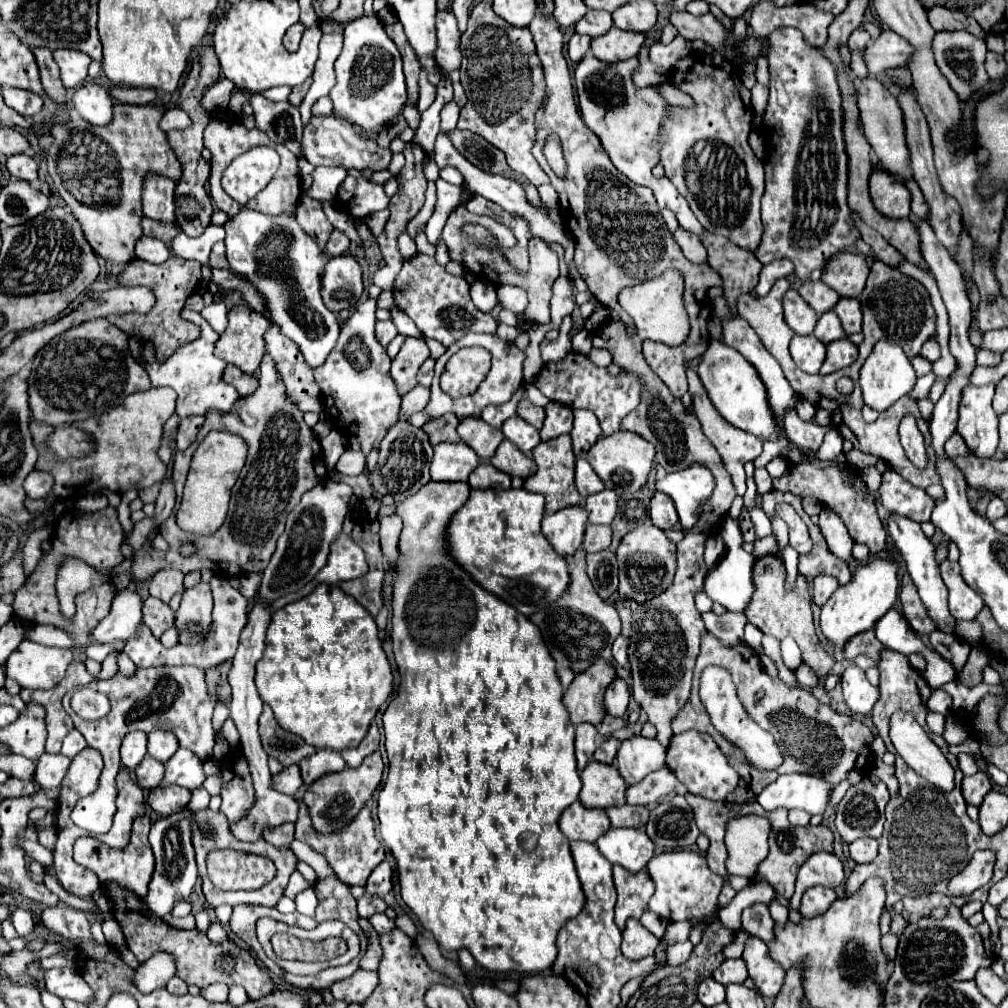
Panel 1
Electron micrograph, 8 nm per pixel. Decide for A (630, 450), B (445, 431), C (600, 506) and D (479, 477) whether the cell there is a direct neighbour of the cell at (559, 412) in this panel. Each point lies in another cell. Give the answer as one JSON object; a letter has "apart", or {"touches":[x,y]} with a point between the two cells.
{"A":"apart","B":"apart","C":"apart","D":"apart"}

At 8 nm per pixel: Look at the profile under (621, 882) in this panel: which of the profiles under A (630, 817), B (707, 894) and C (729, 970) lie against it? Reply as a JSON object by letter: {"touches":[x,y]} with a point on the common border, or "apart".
{"A":"apart","B":{"touches":[654,885]},"C":"apart"}

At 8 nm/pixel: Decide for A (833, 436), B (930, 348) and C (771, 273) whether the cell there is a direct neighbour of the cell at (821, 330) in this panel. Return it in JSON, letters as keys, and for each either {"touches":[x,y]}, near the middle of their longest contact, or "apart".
{"A":"apart","B":"apart","C":"apart"}

